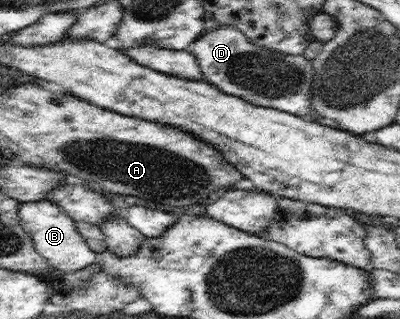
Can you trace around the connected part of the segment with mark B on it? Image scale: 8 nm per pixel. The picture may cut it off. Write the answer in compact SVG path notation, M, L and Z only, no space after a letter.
M45 200L26 201L19 206L19 220L25 233L33 240L34 248L44 257L50 267L62 273L75 273L98 261L85 238L77 231L75 220L56 203Z

